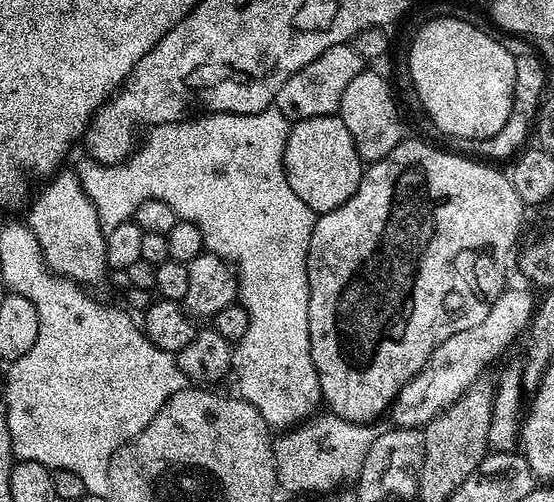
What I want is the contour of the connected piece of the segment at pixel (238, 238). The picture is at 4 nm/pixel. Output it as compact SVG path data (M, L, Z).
M274 105L263 109L259 113L250 115L226 115L224 113L201 113L196 117L186 118L180 123L158 123L150 126L145 135L145 140L140 140L139 146L122 163L98 163L95 159L82 158L83 161L75 167L77 180L83 185L87 197L95 205L95 213L99 213L99 221L102 228L108 229L128 223L132 220L135 209L143 205L143 201L167 201L171 209L175 209L178 220L193 223L203 233L204 250L210 255L218 255L219 258L232 263L237 272L237 290L239 292L239 302L245 309L245 315L249 319L245 326L243 337L233 348L233 370L232 374L237 375L237 387L240 398L246 399L259 413L267 420L270 428L289 429L310 418L318 410L322 402L321 386L319 385L319 373L315 369L315 361L311 357L311 337L309 336L309 326L307 325L307 305L309 304L309 274L307 273L307 253L309 252L309 242L311 233L317 224L318 212L315 212L303 202L291 189L291 181L287 181L285 172L285 142L289 136L291 120L284 115L280 109Z

